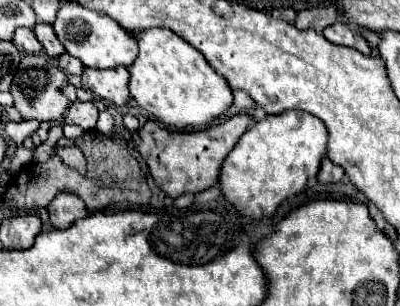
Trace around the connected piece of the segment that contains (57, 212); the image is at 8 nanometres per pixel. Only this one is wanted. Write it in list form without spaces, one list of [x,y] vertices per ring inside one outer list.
[[[61,193],[49,203],[49,217],[55,229],[67,229],[71,227],[77,219],[87,217],[89,211],[85,203],[71,193]]]

